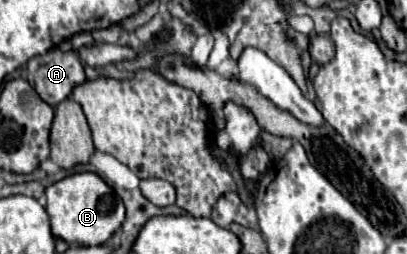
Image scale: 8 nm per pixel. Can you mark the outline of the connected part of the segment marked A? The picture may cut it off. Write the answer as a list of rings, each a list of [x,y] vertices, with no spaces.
[[[78,33],[72,37],[72,51],[64,53],[56,47],[46,55],[38,55],[28,61],[28,83],[46,103],[56,107],[72,95],[74,87],[86,81],[84,67],[78,57],[78,47],[92,41],[94,39],[90,33]]]

